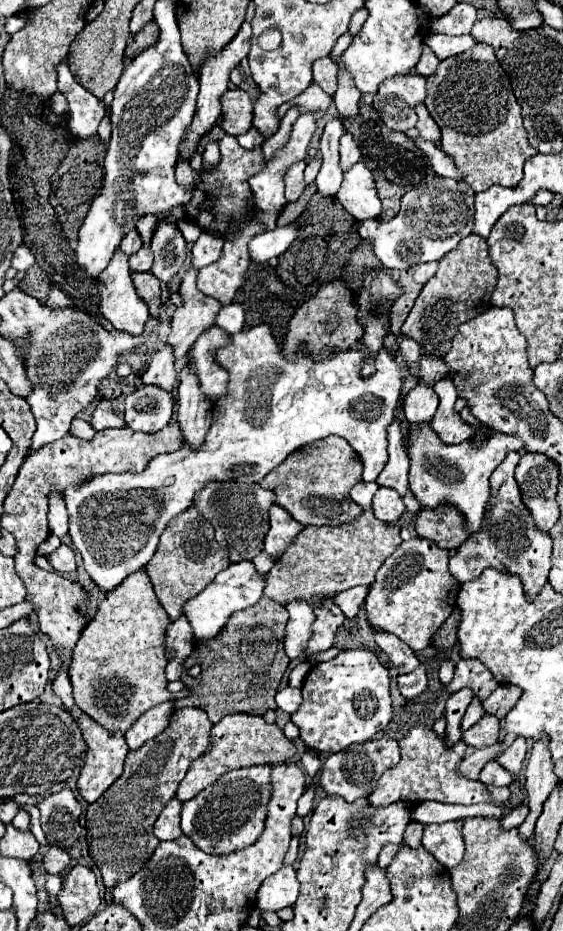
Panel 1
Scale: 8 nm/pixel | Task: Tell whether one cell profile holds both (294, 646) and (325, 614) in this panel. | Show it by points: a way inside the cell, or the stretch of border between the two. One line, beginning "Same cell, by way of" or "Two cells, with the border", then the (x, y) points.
Two cells, with the border (305, 655), (305, 649), (307, 648), (307, 644), (311, 641), (313, 635), (313, 624), (316, 620), (315, 610), (312, 609), (311, 603)

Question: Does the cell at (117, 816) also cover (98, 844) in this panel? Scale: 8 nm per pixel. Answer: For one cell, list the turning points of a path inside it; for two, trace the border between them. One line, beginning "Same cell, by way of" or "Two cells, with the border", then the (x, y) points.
Same cell, by way of (109, 834)

